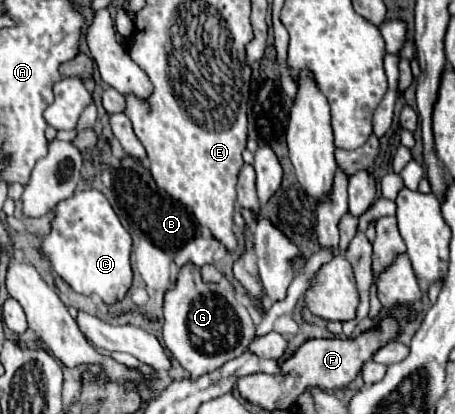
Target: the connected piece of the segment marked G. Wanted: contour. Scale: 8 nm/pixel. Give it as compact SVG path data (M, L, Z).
M181 266L175 286L165 292L163 302L163 340L167 350L181 366L199 378L201 374L221 368L225 362L241 356L255 336L255 324L243 304L237 302L229 284L207 284L197 266Z

